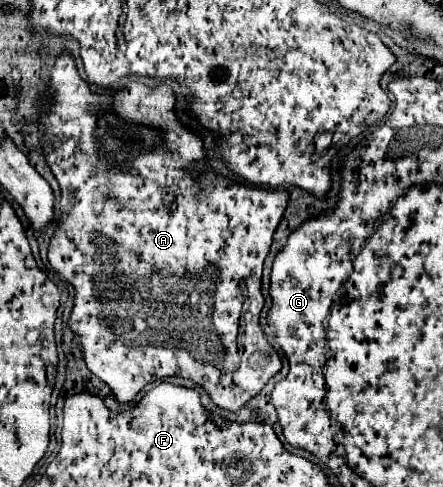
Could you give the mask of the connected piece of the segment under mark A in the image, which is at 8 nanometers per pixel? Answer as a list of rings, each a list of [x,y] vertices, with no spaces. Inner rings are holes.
[[[62,54],[58,60],[56,60],[56,66],[50,74],[50,90],[52,90],[52,98],[54,98],[54,106],[48,114],[48,118],[44,118],[42,122],[48,126],[48,132],[46,132],[46,162],[50,166],[50,170],[66,170],[62,172],[64,180],[68,180],[68,186],[74,186],[74,200],[72,204],[68,206],[68,210],[62,212],[62,218],[60,218],[60,228],[56,230],[52,242],[50,242],[50,250],[48,250],[48,260],[50,260],[50,266],[60,272],[76,290],[76,300],[74,300],[74,310],[70,314],[70,328],[80,336],[80,346],[82,346],[82,352],[84,352],[84,360],[86,360],[86,366],[88,370],[98,376],[100,380],[104,380],[110,390],[114,392],[116,400],[118,402],[130,402],[134,400],[134,396],[146,386],[146,384],[152,384],[156,380],[164,380],[164,378],[172,378],[172,376],[178,376],[178,378],[188,378],[196,384],[200,384],[212,398],[212,402],[224,410],[240,410],[250,398],[254,398],[264,386],[266,382],[276,376],[282,368],[282,362],[280,362],[280,356],[278,352],[264,340],[258,338],[258,314],[262,310],[262,304],[264,304],[264,298],[260,294],[260,280],[262,280],[262,264],[264,264],[264,258],[270,250],[270,244],[272,244],[272,234],[284,214],[284,208],[286,208],[286,202],[288,202],[288,194],[286,192],[270,192],[270,190],[262,190],[262,188],[248,188],[244,184],[238,184],[238,182],[230,182],[226,178],[216,178],[212,172],[208,174],[194,174],[190,176],[188,172],[184,170],[162,170],[162,158],[172,158],[176,160],[178,158],[178,142],[192,142],[192,132],[184,130],[182,124],[178,122],[176,118],[176,112],[174,112],[174,104],[176,104],[176,98],[174,98],[174,92],[168,88],[168,86],[146,86],[142,82],[126,82],[122,92],[114,94],[114,96],[96,96],[90,92],[88,84],[78,76],[76,72],[76,66],[74,66],[74,60],[70,58],[70,54]],[[100,108],[112,108],[114,112],[118,112],[118,116],[122,116],[124,120],[132,120],[136,124],[148,124],[148,126],[158,126],[166,132],[164,140],[166,144],[160,148],[160,150],[152,150],[152,152],[146,152],[146,154],[138,154],[138,158],[132,162],[130,168],[124,168],[124,170],[116,170],[116,168],[110,168],[108,162],[98,154],[98,148],[96,148],[96,142],[94,142],[94,126],[96,126],[96,110]],[[192,278],[200,278],[200,286],[196,286],[196,282],[192,282]],[[184,298],[190,298],[190,310],[188,314],[174,314],[172,310],[184,310]],[[182,338],[186,338],[188,346],[182,346]]]

